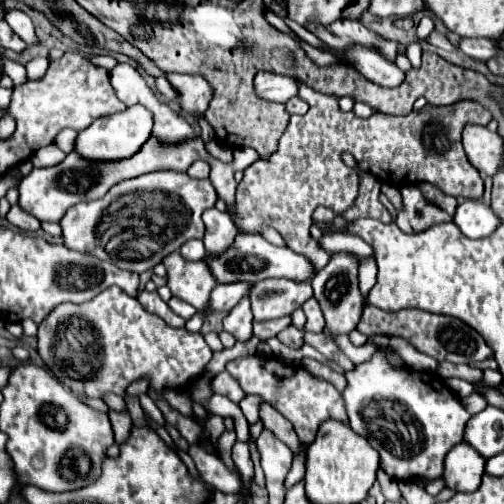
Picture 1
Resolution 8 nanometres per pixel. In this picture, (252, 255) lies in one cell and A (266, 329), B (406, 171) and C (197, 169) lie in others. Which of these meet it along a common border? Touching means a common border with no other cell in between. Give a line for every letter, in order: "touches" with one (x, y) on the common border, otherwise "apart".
A: apart
B: touches (304, 254)
C: apart

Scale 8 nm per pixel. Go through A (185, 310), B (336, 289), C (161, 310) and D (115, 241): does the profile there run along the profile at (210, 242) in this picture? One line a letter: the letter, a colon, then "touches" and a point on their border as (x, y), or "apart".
A: apart
B: apart
C: apart
D: touches (203, 222)

